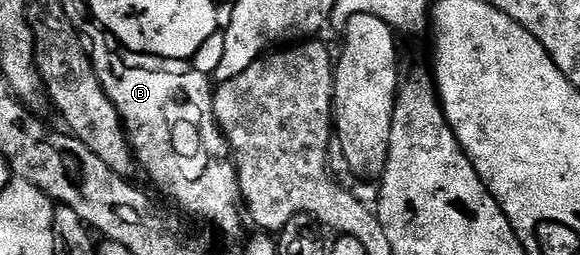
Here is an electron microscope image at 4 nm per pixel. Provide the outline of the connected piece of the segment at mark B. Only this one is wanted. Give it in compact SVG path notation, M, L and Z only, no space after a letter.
M101 48L91 56L93 69L111 102L117 107L125 133L129 135L129 144L135 149L135 160L145 167L153 184L165 196L170 196L179 207L209 224L214 224L221 232L233 236L241 228L243 220L243 202L241 190L237 182L237 166L231 159L229 143L225 141L224 132L217 135L217 146L213 152L213 160L217 160L217 172L209 178L201 180L183 178L181 162L177 158L177 148L169 140L163 106L175 106L183 102L187 96L203 94L203 102L207 102L207 110L213 110L213 93L215 84L208 75L194 70L188 72L156 72L153 68L132 68L125 60L120 60L113 52Z

